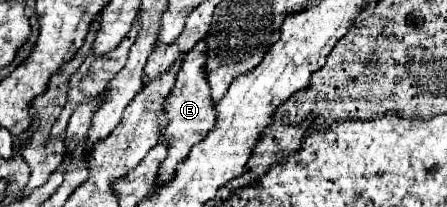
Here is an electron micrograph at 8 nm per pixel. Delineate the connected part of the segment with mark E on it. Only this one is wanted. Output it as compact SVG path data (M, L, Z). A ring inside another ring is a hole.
M198 41L194 45L194 49L190 53L186 53L186 59L178 71L178 77L176 77L176 83L170 91L170 95L166 97L166 105L164 105L164 115L166 115L166 121L168 125L160 129L158 133L158 141L160 143L166 143L168 147L168 155L166 159L162 161L162 165L158 167L158 177L156 177L156 183L154 187L160 187L160 185L166 185L174 179L174 173L176 173L176 165L182 163L190 149L202 141L202 137L214 127L214 105L210 105L210 87L206 85L206 79L202 77L202 69L204 69L204 51L206 51L206 45L202 45L202 41Z

